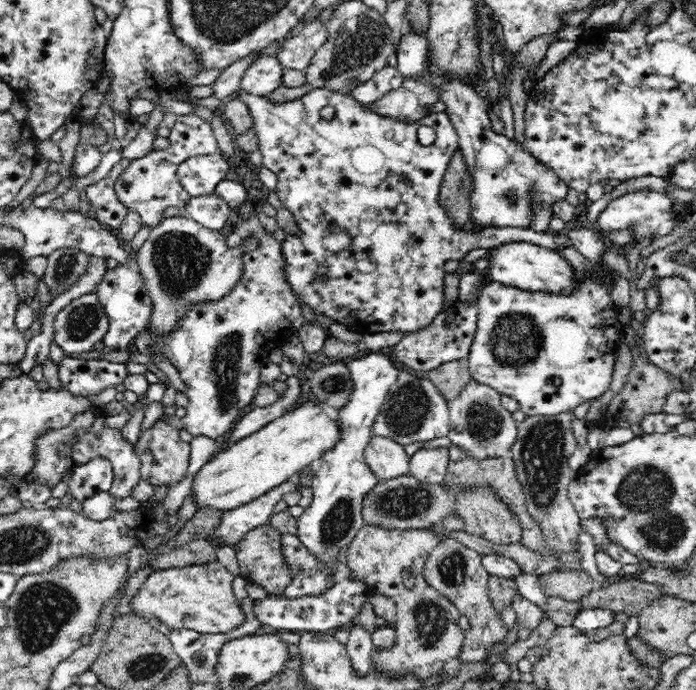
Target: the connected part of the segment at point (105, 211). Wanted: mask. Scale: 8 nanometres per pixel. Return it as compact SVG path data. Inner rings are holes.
M125 159L120 160L112 166L111 172L106 177L100 178L85 188L86 199L96 208L96 220L113 231L120 228L129 211L117 196L116 182L132 163Z

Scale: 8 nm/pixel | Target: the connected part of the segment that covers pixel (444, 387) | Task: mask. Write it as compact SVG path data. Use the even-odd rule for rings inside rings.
M467 359L451 360L426 372L428 379L448 402L454 400L471 382Z

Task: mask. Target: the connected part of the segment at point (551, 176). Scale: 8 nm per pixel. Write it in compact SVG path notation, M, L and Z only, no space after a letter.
M446 82L445 92L441 95L441 102L446 105L445 113L450 118L450 123L457 130L459 137L459 149L463 156L468 175L471 176L472 183L467 202L472 202L472 220L483 230L501 228L526 228L532 222L532 203L538 205L548 205L552 208L552 203L566 198L569 186L564 183L554 170L545 162L538 161L538 158L526 150L524 146L509 140L504 134L496 134L492 129L492 122L489 118L489 101L476 93L471 82Z

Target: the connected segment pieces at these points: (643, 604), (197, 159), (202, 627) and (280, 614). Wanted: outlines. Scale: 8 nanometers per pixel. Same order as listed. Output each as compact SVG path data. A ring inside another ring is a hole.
M634 578L618 584L613 583L608 588L596 588L590 594L582 596L580 609L604 609L637 616L654 600L664 595L656 585Z
M221 152L197 155L184 160L178 168L178 181L191 197L214 193L214 188L230 172L227 157Z
M220 562L192 565L184 568L155 569L136 598L132 600L133 614L152 619L170 629L194 629L202 633L225 633L244 624L241 604L234 595L235 575Z
M342 580L334 584L330 590L326 590L320 596L298 596L298 598L281 598L277 595L268 595L264 600L254 601L254 613L256 619L264 625L264 630L276 632L306 632L314 631L326 633L326 630L342 629L342 626L350 624L352 620L358 621L358 612L362 604L368 600L368 586L362 580Z

